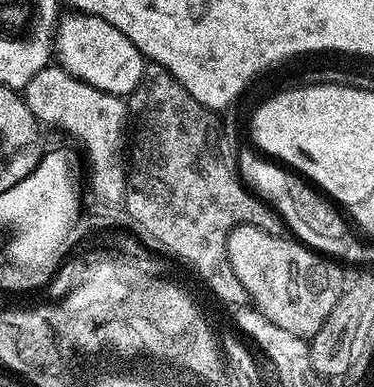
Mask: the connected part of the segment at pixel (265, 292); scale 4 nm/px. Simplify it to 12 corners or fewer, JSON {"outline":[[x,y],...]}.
{"outline":[[264,227],[230,230],[254,310],[304,340],[343,298],[341,266]]}

